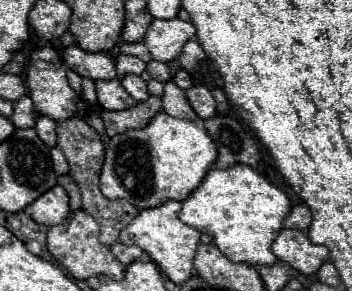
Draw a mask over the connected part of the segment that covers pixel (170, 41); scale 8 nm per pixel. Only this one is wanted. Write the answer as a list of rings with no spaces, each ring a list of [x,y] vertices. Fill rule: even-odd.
[[[178,17],[174,19],[154,19],[146,31],[144,45],[148,47],[154,61],[174,61],[178,59],[184,43],[196,37],[196,27]]]

